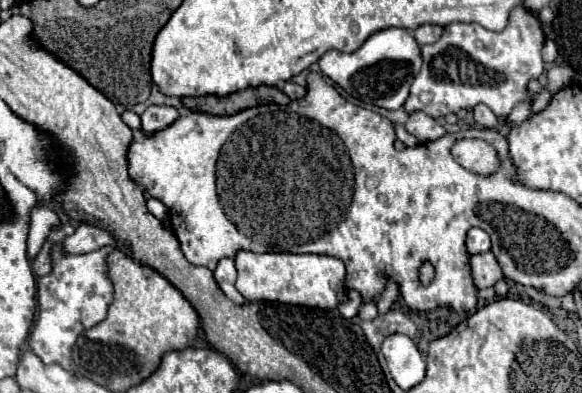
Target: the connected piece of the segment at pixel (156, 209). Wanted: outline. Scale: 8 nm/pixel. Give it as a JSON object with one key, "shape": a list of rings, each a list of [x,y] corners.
{"shape":[[[154,197],[148,199],[148,211],[150,211],[154,217],[158,217],[160,221],[166,221],[166,219],[168,219],[168,209],[166,209],[166,205],[164,205],[162,201],[154,199]]]}

